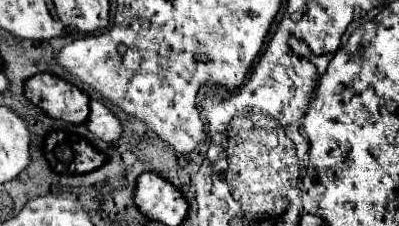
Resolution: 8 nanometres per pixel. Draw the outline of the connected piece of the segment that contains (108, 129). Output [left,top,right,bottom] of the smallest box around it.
[85,100,121,142]

